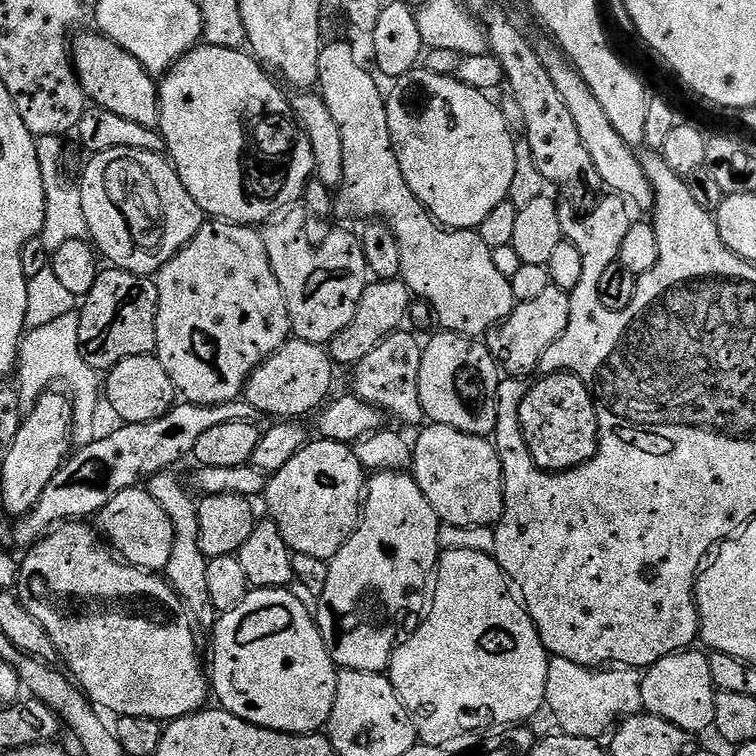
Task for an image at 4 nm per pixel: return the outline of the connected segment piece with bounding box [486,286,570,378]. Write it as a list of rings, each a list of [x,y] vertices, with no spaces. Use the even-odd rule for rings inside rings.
[[[553,286],[542,290],[534,302],[517,304],[503,322],[487,333],[486,343],[496,363],[509,377],[528,378],[539,369],[542,354],[564,333],[566,322],[570,322],[570,295]]]

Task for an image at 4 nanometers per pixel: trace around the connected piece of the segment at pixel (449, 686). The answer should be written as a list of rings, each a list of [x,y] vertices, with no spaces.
[[[478,550],[441,551],[435,584],[432,596],[430,592],[428,617],[405,644],[403,641],[393,651],[392,662],[386,669],[398,698],[416,725],[419,743],[448,744],[463,732],[520,726],[531,716],[538,715],[540,708],[542,712],[550,654],[540,641],[527,608],[514,595],[495,555],[487,556]]]

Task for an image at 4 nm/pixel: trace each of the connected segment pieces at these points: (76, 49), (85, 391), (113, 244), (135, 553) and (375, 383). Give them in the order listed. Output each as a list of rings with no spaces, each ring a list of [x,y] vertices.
[[[78,36],[71,41],[70,59],[85,97],[95,107],[110,110],[110,114],[118,114],[118,118],[130,118],[130,122],[138,122],[138,126],[156,128],[160,122],[158,84],[138,62],[138,58],[126,54],[122,46],[107,36]]]
[[[72,311],[49,322],[46,326],[29,328],[20,337],[20,355],[18,357],[19,387],[31,394],[39,394],[49,386],[60,384],[66,389],[66,395],[72,402],[72,419],[92,420],[96,416],[96,407],[102,404],[102,380],[98,377],[97,369],[91,368],[82,358],[78,342],[78,326],[80,325],[79,311]]]
[[[119,148],[95,153],[89,160],[92,161],[85,166],[84,177],[78,180],[78,191],[91,243],[111,267],[133,272],[135,276],[155,277],[198,234],[206,222],[204,211],[186,194],[176,169],[161,153]]]
[[[143,487],[127,488],[114,494],[114,498],[110,498],[110,502],[100,509],[99,520],[98,528],[103,539],[115,549],[119,559],[133,568],[162,570],[170,562],[170,550],[174,550],[176,537],[174,526],[166,510],[162,510],[162,506],[158,506],[158,502],[154,502],[152,495]]]
[[[408,330],[390,334],[374,350],[370,350],[360,364],[355,365],[351,391],[358,399],[379,408],[381,413],[388,415],[389,412],[404,424],[423,425],[426,417],[418,390],[423,353],[421,341],[416,341]]]

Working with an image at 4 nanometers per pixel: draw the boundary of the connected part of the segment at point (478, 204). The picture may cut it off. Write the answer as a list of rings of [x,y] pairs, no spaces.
[[[417,66],[411,72],[407,72],[405,76],[399,77],[395,81],[396,84],[386,96],[388,105],[388,125],[390,126],[390,138],[394,146],[394,154],[398,158],[398,166],[402,166],[402,178],[406,178],[406,186],[410,186],[410,190],[414,190],[414,194],[418,198],[418,202],[422,202],[422,206],[426,206],[426,210],[433,216],[437,224],[454,229],[467,228],[469,230],[479,229],[479,224],[484,224],[492,216],[492,211],[503,202],[508,196],[508,191],[512,188],[512,183],[516,180],[516,144],[514,133],[508,127],[508,119],[504,117],[504,109],[499,103],[495,104],[491,99],[491,95],[479,92],[476,88],[466,86],[455,75],[443,76],[440,72],[431,72],[425,66]]]

